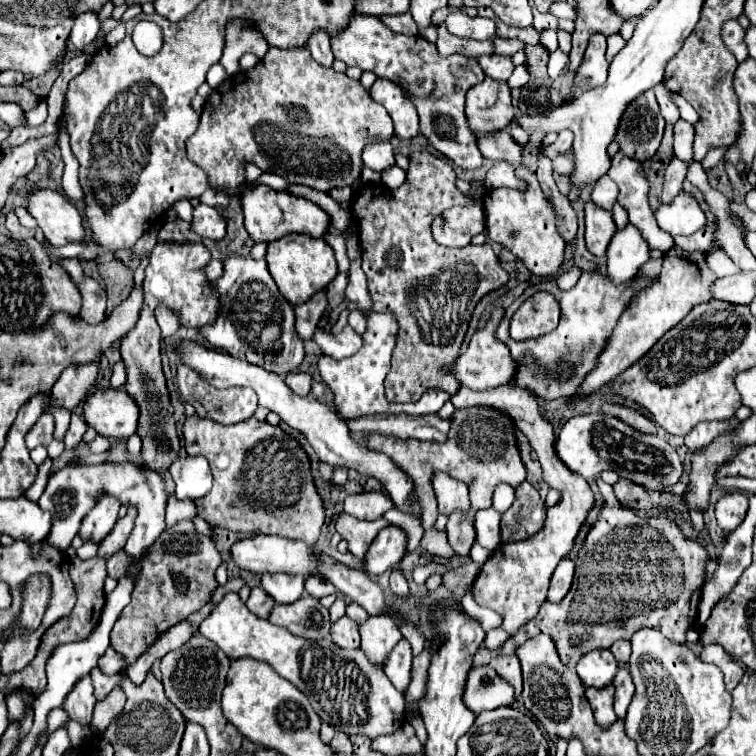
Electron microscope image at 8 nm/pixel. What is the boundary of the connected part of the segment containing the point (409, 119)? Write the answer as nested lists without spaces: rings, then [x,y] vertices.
[[[378,78],[368,92],[370,92],[372,100],[382,104],[388,110],[390,118],[394,120],[394,136],[398,136],[400,140],[410,140],[410,138],[418,136],[416,108],[404,96],[404,92],[400,92],[400,88],[396,88],[396,84]]]

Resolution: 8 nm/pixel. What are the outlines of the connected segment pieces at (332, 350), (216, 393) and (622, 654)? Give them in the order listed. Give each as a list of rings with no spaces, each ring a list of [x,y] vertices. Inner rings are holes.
[[[330,326],[326,330],[316,330],[314,342],[334,360],[348,358],[362,348],[362,338],[350,326],[344,326],[344,330],[338,334],[332,334]]]
[[[188,366],[178,368],[178,390],[182,392],[182,398],[196,408],[196,414],[200,418],[210,418],[220,424],[236,424],[236,422],[248,420],[254,416],[254,412],[258,408],[256,392],[252,392],[252,388],[236,386],[228,388],[228,390],[218,390]]]
[[[624,640],[624,642],[616,642],[612,644],[610,652],[614,654],[614,658],[620,662],[620,664],[626,664],[630,660],[630,642]]]

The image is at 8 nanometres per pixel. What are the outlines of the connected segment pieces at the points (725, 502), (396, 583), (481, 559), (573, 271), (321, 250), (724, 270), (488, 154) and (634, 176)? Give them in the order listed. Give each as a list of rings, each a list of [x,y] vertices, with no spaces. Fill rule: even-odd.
[[[740,492],[726,494],[716,504],[718,525],[725,530],[724,532],[732,532],[744,520],[746,510],[748,510],[748,498],[744,494],[740,494]]]
[[[392,570],[390,574],[390,588],[398,598],[408,598],[408,582],[400,570]]]
[[[478,542],[472,546],[472,552],[470,552],[470,558],[474,560],[474,562],[478,562],[478,564],[484,564],[488,558],[492,556],[492,550],[486,550],[484,546],[480,546]]]
[[[572,266],[568,272],[562,272],[562,274],[558,276],[558,286],[560,286],[562,290],[570,290],[570,288],[576,286],[576,282],[578,282],[580,276],[582,276],[582,270],[580,270],[578,266]]]
[[[288,234],[276,242],[270,242],[266,262],[268,270],[272,272],[272,278],[276,280],[278,290],[292,306],[308,302],[316,292],[324,290],[338,274],[332,248],[322,238],[310,238],[300,234]]]
[[[722,250],[710,252],[710,254],[708,254],[708,264],[712,266],[712,272],[714,272],[718,278],[730,276],[730,274],[736,274],[736,272],[738,272],[738,266],[736,266]]]
[[[508,130],[476,134],[476,140],[478,140],[478,148],[480,148],[484,158],[488,158],[488,160],[506,160],[512,166],[522,164],[522,148],[512,140]]]
[[[618,150],[612,160],[612,168],[610,168],[608,176],[620,186],[618,202],[628,210],[630,222],[640,226],[640,232],[642,232],[644,240],[648,240],[650,248],[668,252],[674,246],[674,240],[670,234],[660,232],[660,228],[656,224],[654,212],[648,204],[650,184],[642,172],[642,164],[624,156]]]

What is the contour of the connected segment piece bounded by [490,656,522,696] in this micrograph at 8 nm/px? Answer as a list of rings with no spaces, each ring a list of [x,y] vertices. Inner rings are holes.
[[[496,656],[490,662],[492,668],[496,668],[496,672],[500,672],[500,676],[504,676],[514,688],[516,688],[516,696],[520,696],[522,692],[522,672],[520,672],[520,662],[516,656]]]

